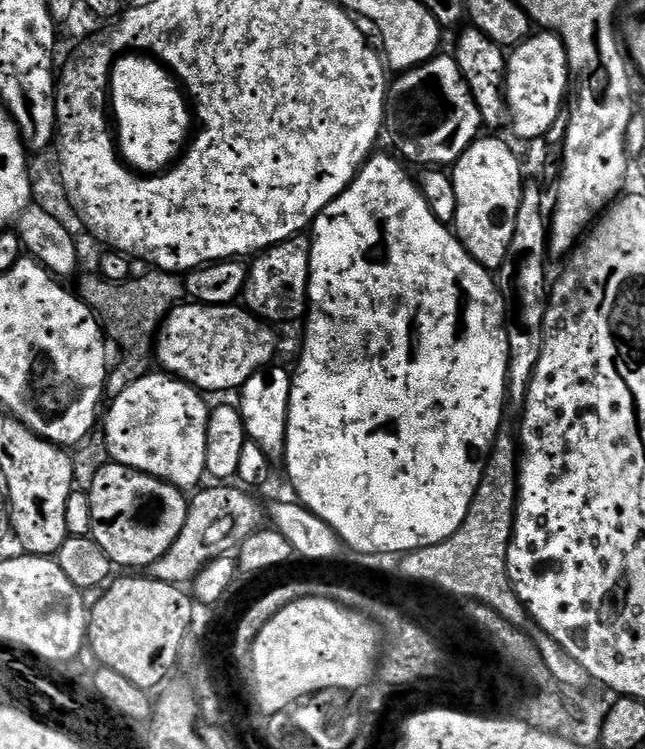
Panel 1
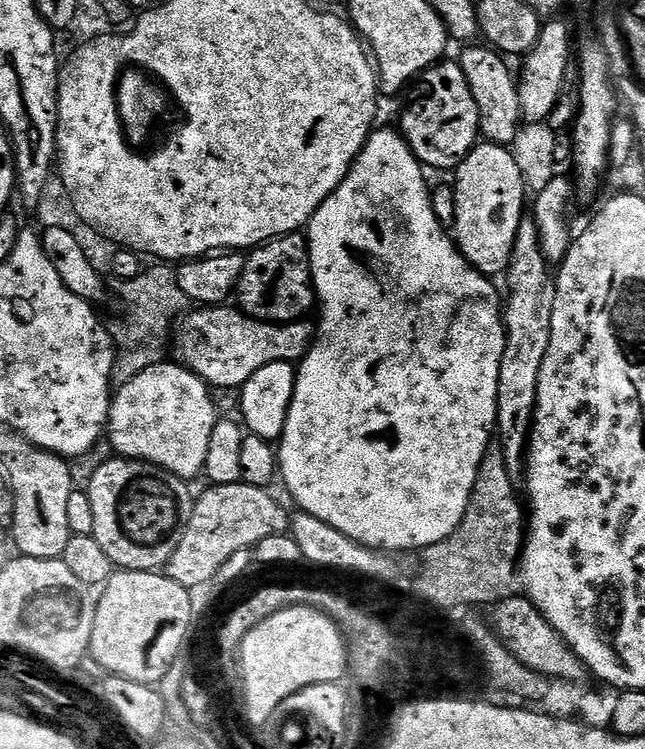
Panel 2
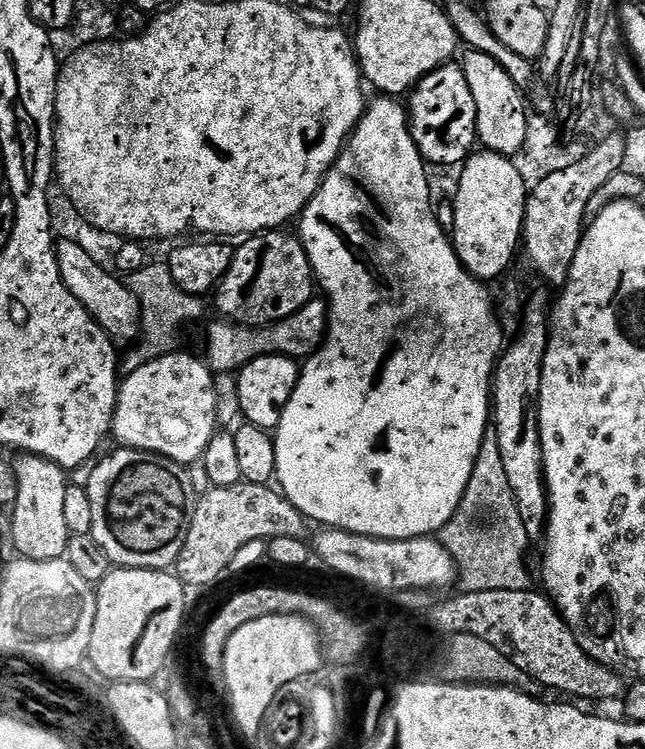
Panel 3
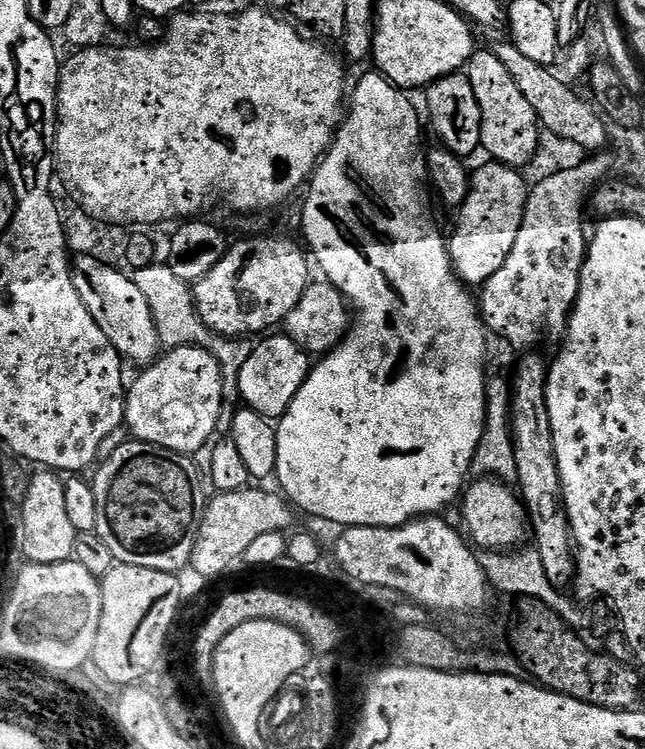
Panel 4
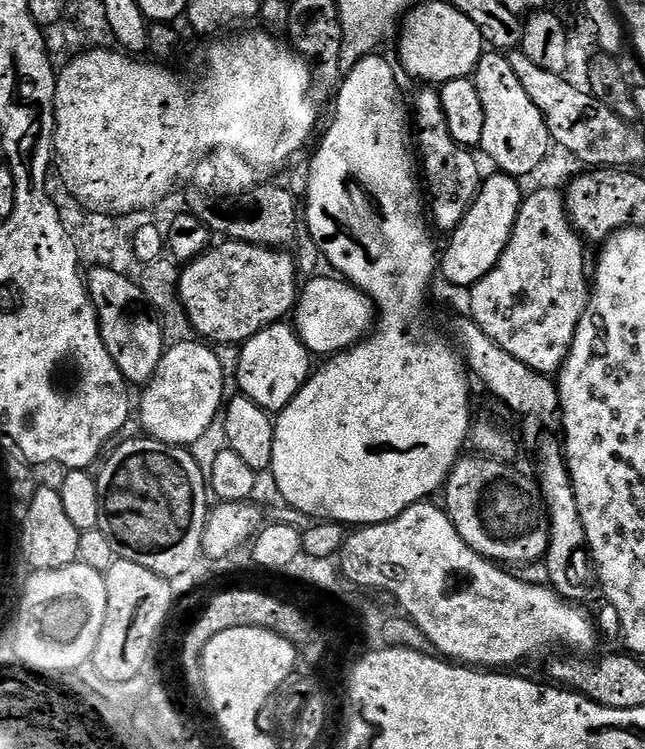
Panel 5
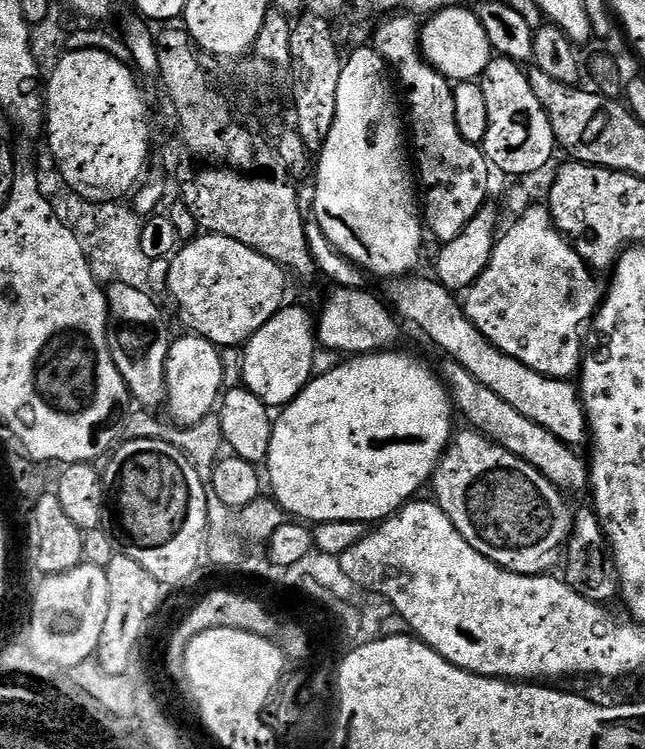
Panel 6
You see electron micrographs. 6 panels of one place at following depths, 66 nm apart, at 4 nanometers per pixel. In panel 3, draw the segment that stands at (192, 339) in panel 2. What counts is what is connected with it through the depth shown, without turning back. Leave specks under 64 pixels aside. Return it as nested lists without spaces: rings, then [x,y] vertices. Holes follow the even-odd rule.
[[[313,298],[309,304],[302,306],[298,314],[290,318],[281,320],[278,324],[265,324],[260,327],[245,326],[238,323],[229,322],[223,318],[217,319],[217,324],[212,324],[208,328],[208,356],[206,363],[213,373],[239,373],[241,368],[245,368],[249,362],[259,356],[289,356],[291,360],[303,362],[309,356],[313,356],[324,344],[324,338],[328,335],[329,303],[324,298]]]

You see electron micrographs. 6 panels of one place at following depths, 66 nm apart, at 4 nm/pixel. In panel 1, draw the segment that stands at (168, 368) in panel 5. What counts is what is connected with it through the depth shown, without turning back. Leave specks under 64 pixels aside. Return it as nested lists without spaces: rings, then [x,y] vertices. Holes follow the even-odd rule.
[[[152,370],[138,378],[122,394],[110,400],[102,420],[102,433],[109,448],[111,463],[150,474],[181,490],[199,489],[202,484],[200,479],[206,476],[206,426],[210,411],[210,404],[203,399],[207,400],[199,388],[169,376],[163,370]]]

